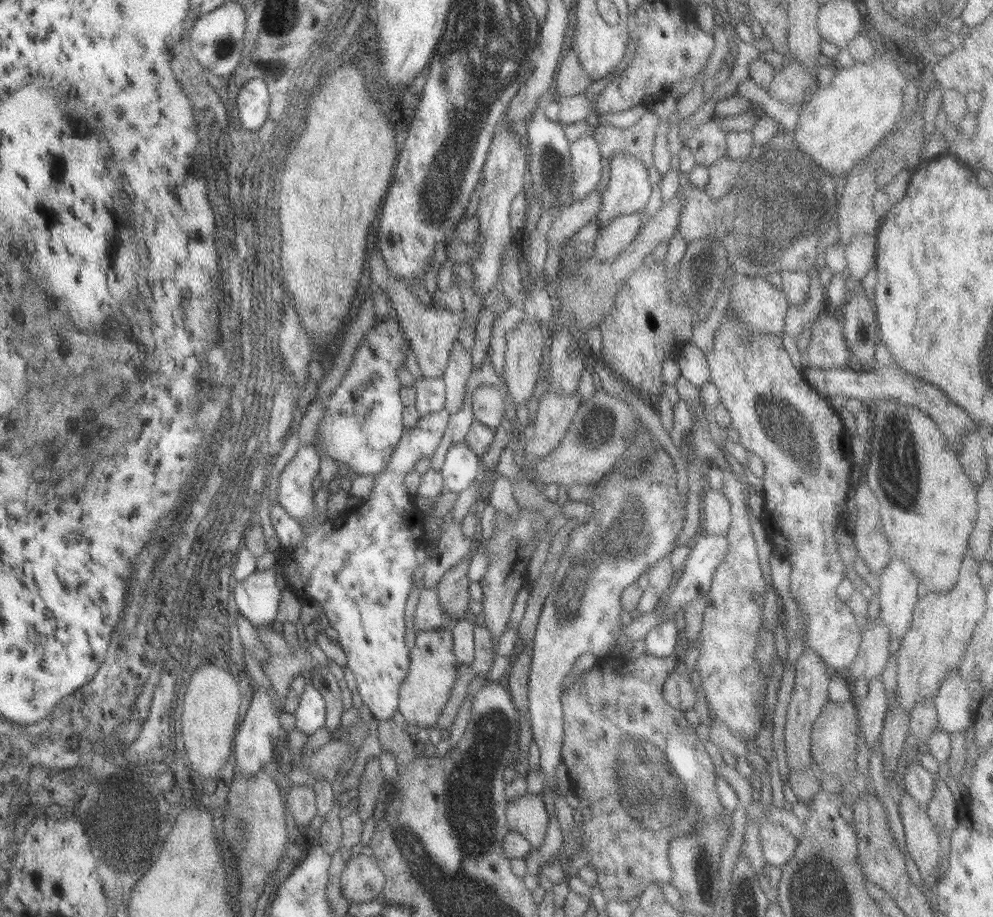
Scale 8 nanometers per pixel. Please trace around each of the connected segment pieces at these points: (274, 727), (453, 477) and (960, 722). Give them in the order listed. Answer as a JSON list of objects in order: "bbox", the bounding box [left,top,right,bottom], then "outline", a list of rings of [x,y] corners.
[{"bbox":[233,686,287,777],"outline":[[[254,686],[245,716],[240,721],[241,723],[239,723],[237,733],[234,734],[233,739],[233,756],[235,756],[234,770],[236,770],[237,775],[251,777],[257,771],[271,766],[274,740],[279,737],[280,742],[283,743],[287,737],[286,732],[280,727],[279,719],[277,719],[277,714],[280,711],[280,709],[273,706],[269,693],[263,687]]]},{"bbox":[438,443,481,494],"outline":[[[463,443],[451,445],[444,455],[444,462],[438,471],[443,491],[457,494],[463,491],[481,472],[481,458],[477,457]]]},{"bbox":[932,668,972,735],"outline":[[[957,668],[949,671],[932,698],[938,728],[950,735],[956,732],[965,732],[971,726],[972,716],[969,713],[971,693],[967,691]]]}]

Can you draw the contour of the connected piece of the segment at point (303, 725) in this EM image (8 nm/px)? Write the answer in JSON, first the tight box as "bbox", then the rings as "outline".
{"bbox":[293,682,325,735],"outline":[[[310,682],[304,684],[293,716],[294,728],[305,735],[312,735],[316,730],[323,727],[325,718],[324,700]]]}

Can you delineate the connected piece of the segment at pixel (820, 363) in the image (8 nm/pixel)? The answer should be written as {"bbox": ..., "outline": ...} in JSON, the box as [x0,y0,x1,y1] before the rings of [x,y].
{"bbox":[800,315,851,369],"outline":[[[818,315],[811,322],[810,337],[800,362],[806,368],[826,369],[851,364],[845,337],[841,333],[840,318]]]}

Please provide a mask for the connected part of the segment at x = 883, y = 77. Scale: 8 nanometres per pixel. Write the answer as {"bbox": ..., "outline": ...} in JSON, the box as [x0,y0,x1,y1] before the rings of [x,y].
{"bbox":[791,49,906,181],"outline":[[[876,49],[874,56],[868,64],[856,62],[848,68],[836,67],[836,72],[831,77],[830,84],[818,89],[810,96],[809,101],[803,103],[799,110],[799,119],[791,134],[793,143],[801,153],[805,153],[819,168],[823,168],[827,174],[831,174],[833,180],[839,181],[842,176],[853,168],[853,165],[864,159],[885,136],[889,130],[893,130],[901,117],[903,98],[901,90],[906,86],[906,75],[903,75],[895,56],[891,56],[887,50]]]}

